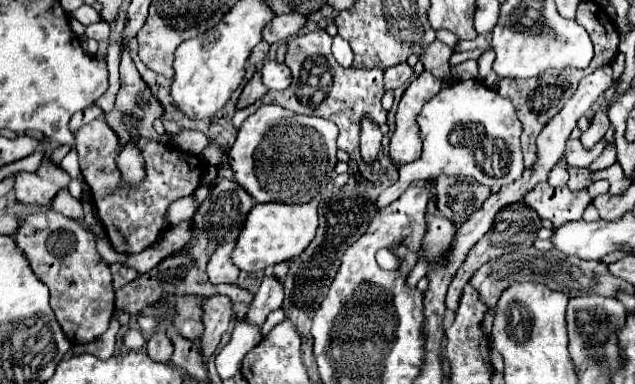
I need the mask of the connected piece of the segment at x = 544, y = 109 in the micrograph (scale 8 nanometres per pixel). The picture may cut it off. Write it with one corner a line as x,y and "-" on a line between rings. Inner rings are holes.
594,61
590,63
588,69
584,71
566,71
566,73
556,73
556,71
548,71
540,77
532,77
532,79
500,79
498,81
498,93
502,97
508,97
518,113
518,119
524,125
524,133
522,133
522,153
524,153
524,165
526,167
534,167
534,159
536,157
536,137
542,131
542,127
546,127
546,123
564,107
564,103
568,101
568,97
574,93
578,81
594,71

